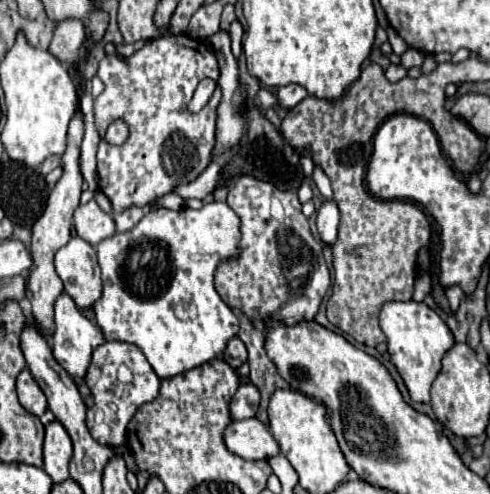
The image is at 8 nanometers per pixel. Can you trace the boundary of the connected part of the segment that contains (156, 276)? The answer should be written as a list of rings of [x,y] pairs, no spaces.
[[[221,201],[207,203],[199,211],[191,207],[177,211],[151,209],[131,231],[115,233],[113,237],[101,241],[95,249],[103,273],[103,295],[93,305],[93,311],[103,337],[107,341],[137,345],[161,379],[175,377],[203,365],[205,361],[221,357],[227,341],[239,331],[239,319],[219,297],[213,285],[213,275],[223,261],[237,259],[241,255],[239,243],[241,221],[233,209]]]

